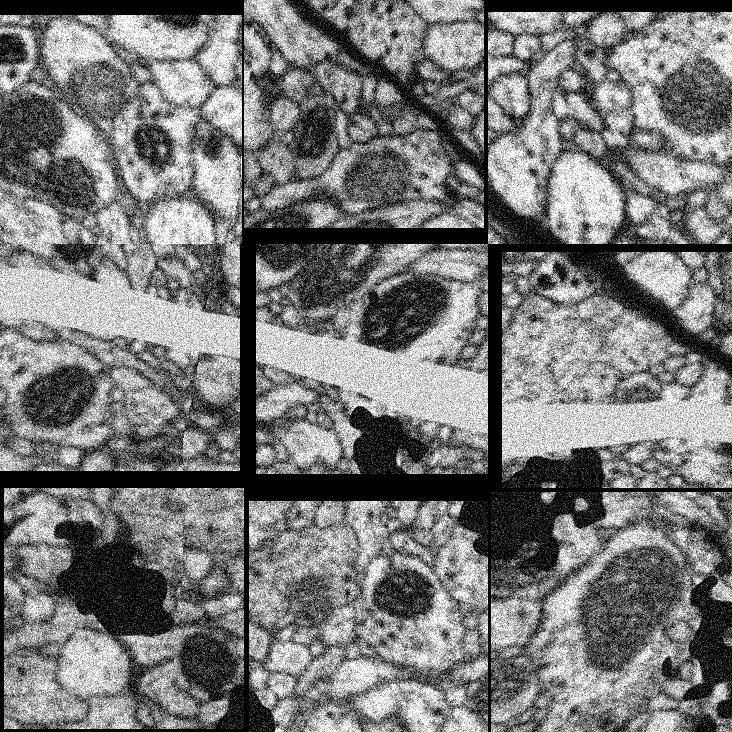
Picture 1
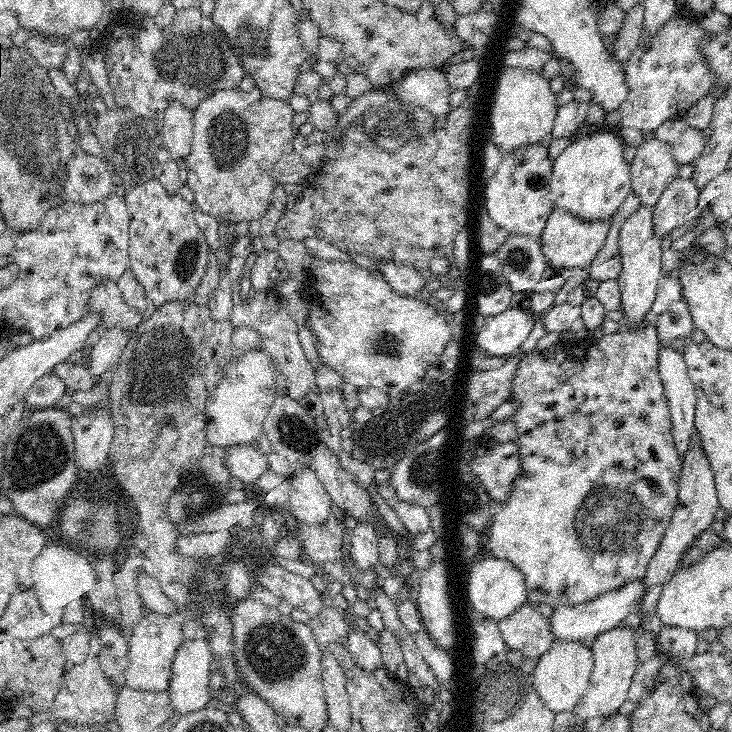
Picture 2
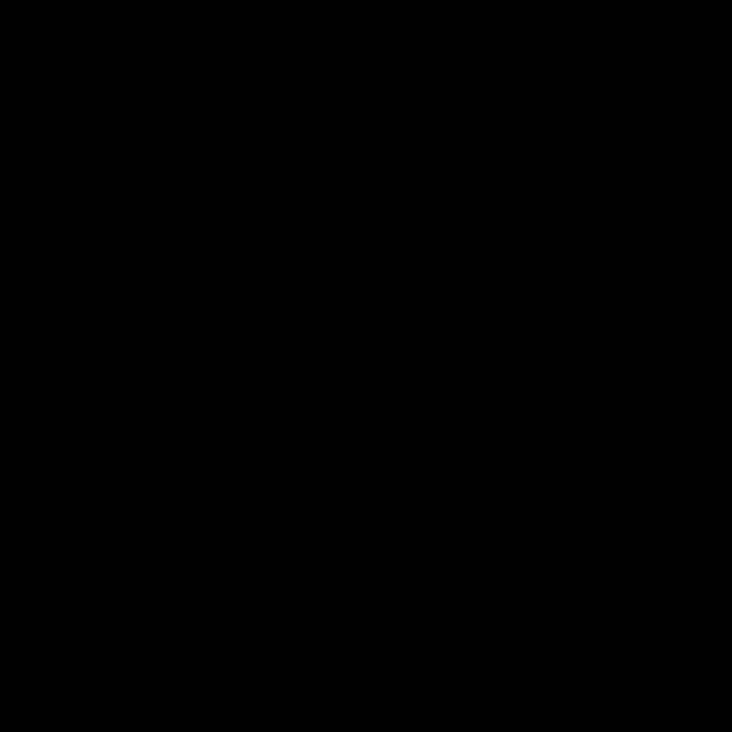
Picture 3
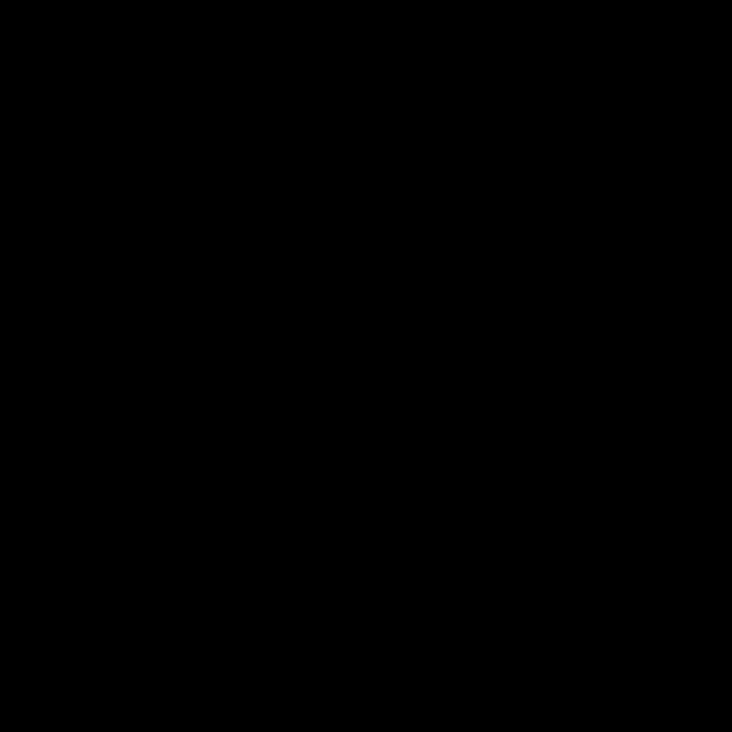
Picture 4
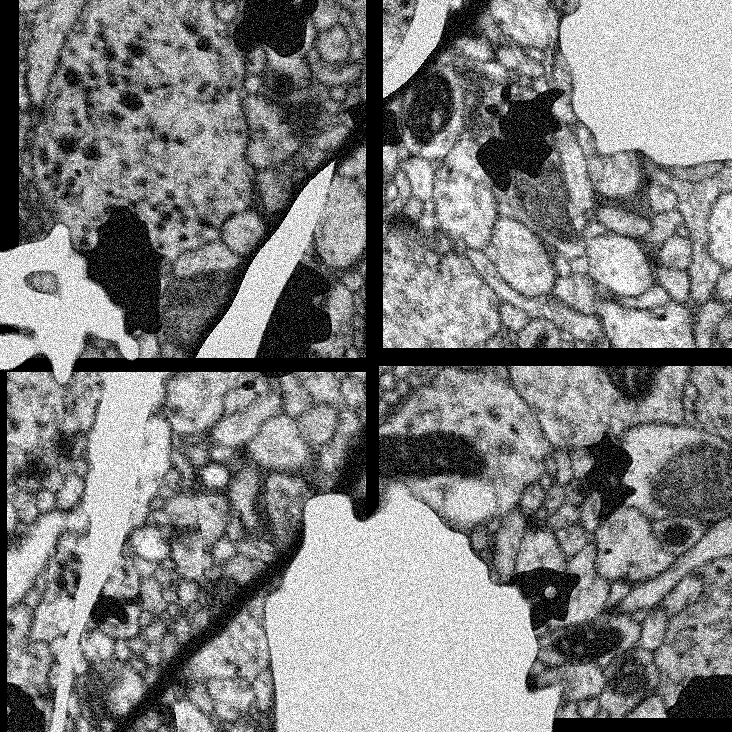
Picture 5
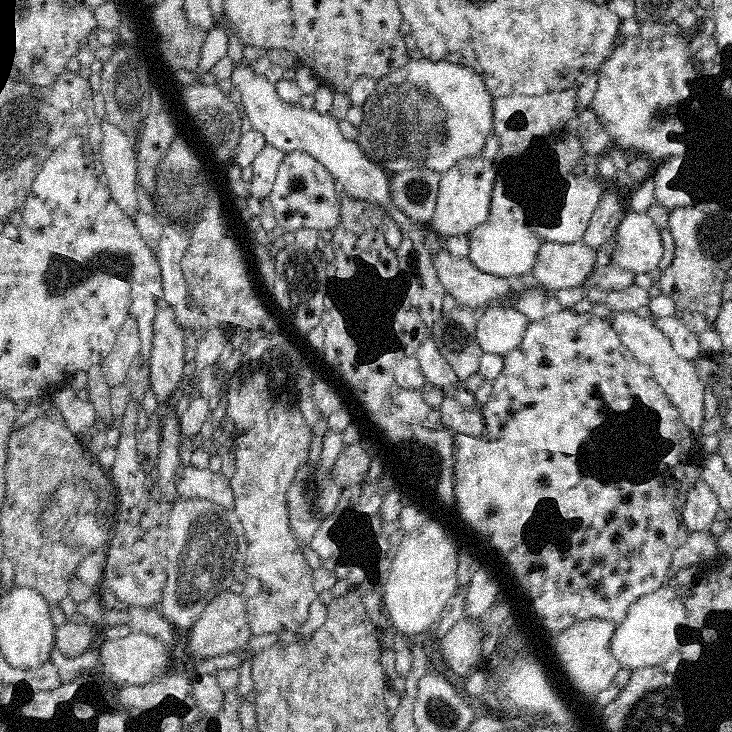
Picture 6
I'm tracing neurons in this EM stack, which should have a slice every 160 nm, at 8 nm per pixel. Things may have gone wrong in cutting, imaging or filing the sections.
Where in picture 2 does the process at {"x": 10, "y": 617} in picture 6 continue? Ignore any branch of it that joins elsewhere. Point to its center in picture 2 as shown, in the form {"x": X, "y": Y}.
{"x": 62, "y": 575}

